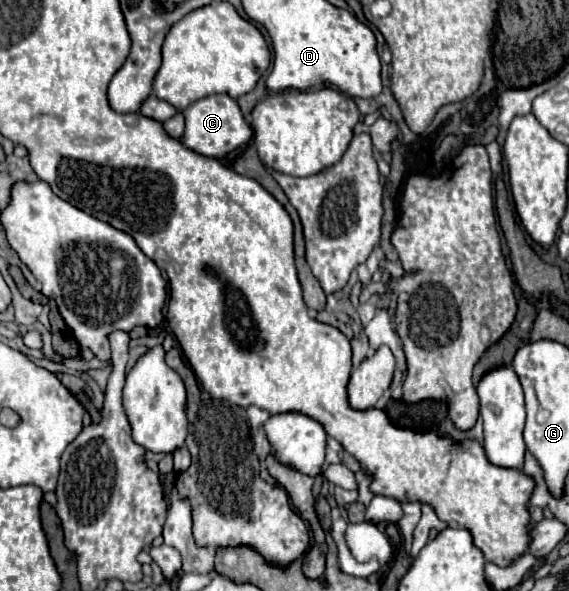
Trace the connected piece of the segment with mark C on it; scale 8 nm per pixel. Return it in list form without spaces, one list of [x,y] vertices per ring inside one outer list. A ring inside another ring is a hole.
[[[213,94],[205,96],[197,102],[193,102],[189,108],[183,110],[185,114],[185,134],[183,134],[183,144],[191,148],[197,154],[211,156],[211,158],[223,158],[225,154],[233,152],[235,148],[243,146],[249,142],[253,136],[251,126],[245,122],[237,100],[225,94]]]

